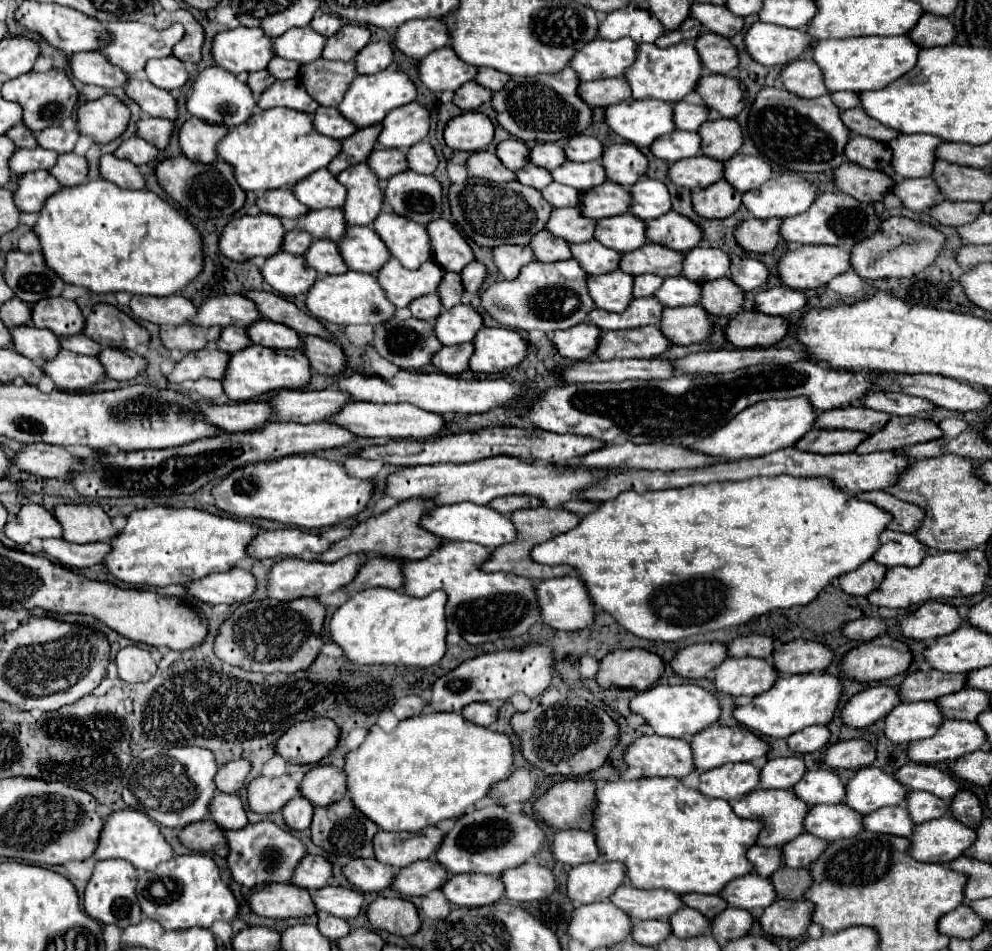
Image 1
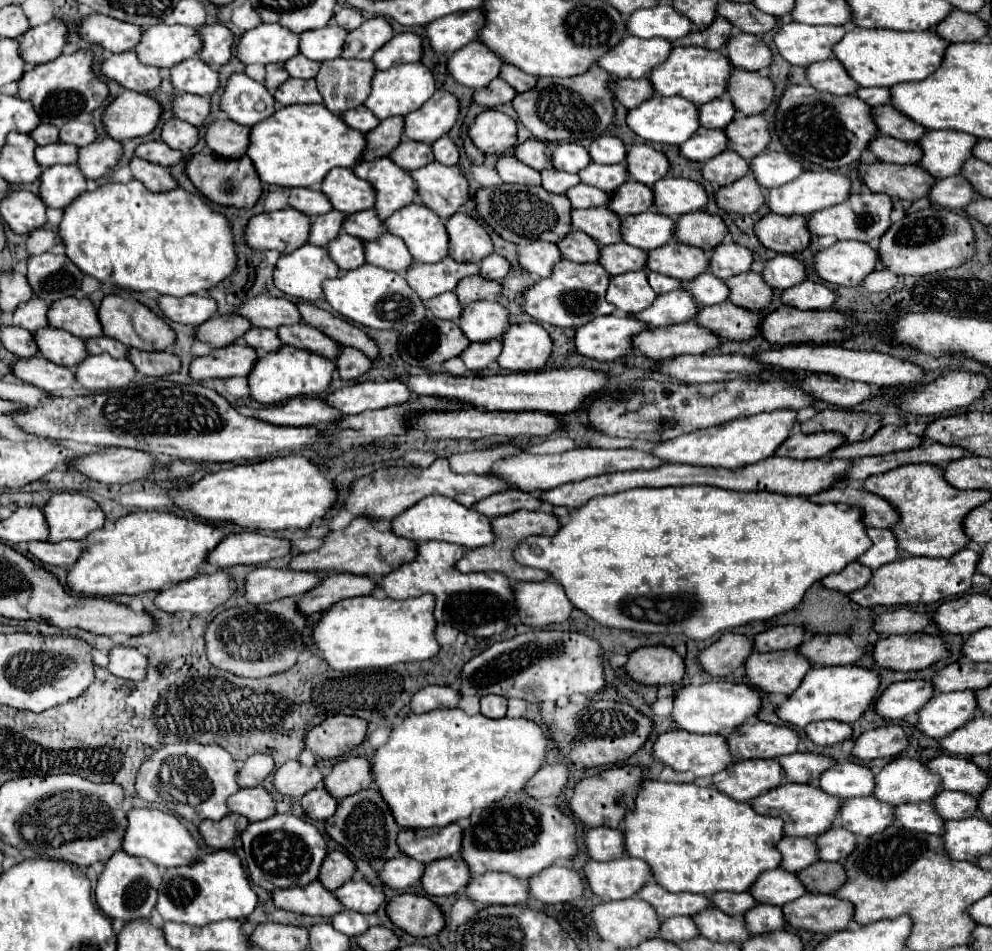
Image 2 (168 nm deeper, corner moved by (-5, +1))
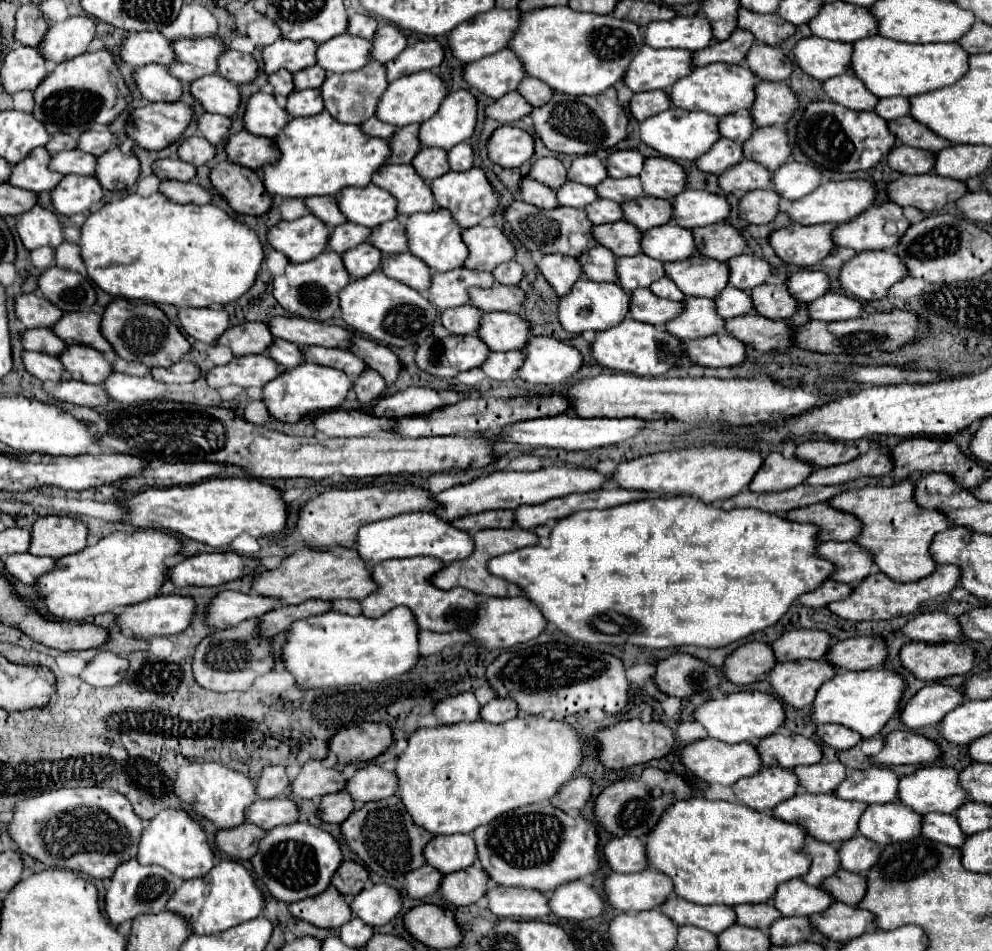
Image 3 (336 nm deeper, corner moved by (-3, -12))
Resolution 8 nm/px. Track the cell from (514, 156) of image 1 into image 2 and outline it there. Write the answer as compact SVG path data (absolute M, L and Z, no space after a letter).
M528 139L522 145L516 145L514 157L518 161L522 161L524 165L536 169L536 171L542 171L542 169L550 169L552 167L550 157L546 155L546 143L538 141L538 139Z

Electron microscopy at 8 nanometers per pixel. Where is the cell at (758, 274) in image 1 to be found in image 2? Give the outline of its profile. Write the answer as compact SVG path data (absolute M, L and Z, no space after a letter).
M776 255L764 263L760 275L768 287L782 291L804 281L804 265L792 255Z

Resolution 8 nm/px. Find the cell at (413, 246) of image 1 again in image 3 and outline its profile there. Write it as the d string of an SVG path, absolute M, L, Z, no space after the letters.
M446 208L432 210L432 212L416 212L414 216L408 216L406 222L408 232L408 246L414 256L424 260L432 270L436 272L448 272L454 268L462 268L464 260L468 258L468 246L462 240L462 228L452 218L452 214Z

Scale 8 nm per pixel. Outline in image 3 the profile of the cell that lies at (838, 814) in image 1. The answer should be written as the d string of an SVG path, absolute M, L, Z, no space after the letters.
M890 802L890 804L872 804L860 818L858 834L886 846L898 840L912 840L920 836L922 814L912 808Z

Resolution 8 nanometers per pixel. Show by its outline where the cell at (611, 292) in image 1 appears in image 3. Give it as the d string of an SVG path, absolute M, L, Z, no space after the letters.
M636 288L632 292L632 300L634 304L630 308L630 316L638 322L650 322L654 326L662 326L684 312L684 300L664 300L652 294L648 288Z

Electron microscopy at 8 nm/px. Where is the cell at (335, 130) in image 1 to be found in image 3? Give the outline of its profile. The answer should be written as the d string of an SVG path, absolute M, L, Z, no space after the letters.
M372 116L370 120L366 120L360 128L362 128L366 134L378 136L378 138L390 138L390 136L394 136L394 132L396 132L396 126L386 124L386 122L382 122L382 120L374 118L374 116Z

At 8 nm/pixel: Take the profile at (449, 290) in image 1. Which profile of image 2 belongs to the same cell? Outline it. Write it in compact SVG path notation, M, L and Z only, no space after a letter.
M470 275L470 277L462 279L454 289L462 307L466 307L468 303L474 303L474 301L482 301L482 299L494 301L498 291L500 291L498 281L484 281L480 275Z

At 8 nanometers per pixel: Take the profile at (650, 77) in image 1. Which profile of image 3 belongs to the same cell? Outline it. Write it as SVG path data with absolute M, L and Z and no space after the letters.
M710 64L702 68L694 68L694 72L670 90L672 104L684 110L704 110L718 118L748 110L754 104L754 88L758 84L758 76L750 72L748 66L734 66L734 64Z

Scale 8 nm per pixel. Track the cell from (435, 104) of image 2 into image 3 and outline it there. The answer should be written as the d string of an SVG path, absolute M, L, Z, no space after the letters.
M456 90L446 96L440 110L426 120L422 128L422 144L438 148L454 148L472 138L478 120L478 100L468 90Z

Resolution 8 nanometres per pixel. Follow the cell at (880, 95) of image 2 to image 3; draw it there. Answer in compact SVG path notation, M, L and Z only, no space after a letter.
M880 98L874 112L886 120L902 118L902 116L910 114L910 100L906 100L906 98Z

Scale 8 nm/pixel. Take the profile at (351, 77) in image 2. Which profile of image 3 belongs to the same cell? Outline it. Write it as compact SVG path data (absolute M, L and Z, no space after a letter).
M370 62L360 70L344 72L344 74L328 74L322 84L322 98L324 110L330 112L338 122L344 124L362 124L374 116L376 106L388 88L386 80L386 66L380 62Z

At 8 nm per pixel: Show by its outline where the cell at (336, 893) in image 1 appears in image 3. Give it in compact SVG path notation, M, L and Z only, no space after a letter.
M372 884L372 888L364 888L364 890L352 900L350 908L352 908L352 912L354 912L358 918L362 918L368 926L378 928L378 926L388 924L388 922L402 910L402 896L400 896L400 892L398 892L396 888L392 888L392 886L388 886L388 884Z

